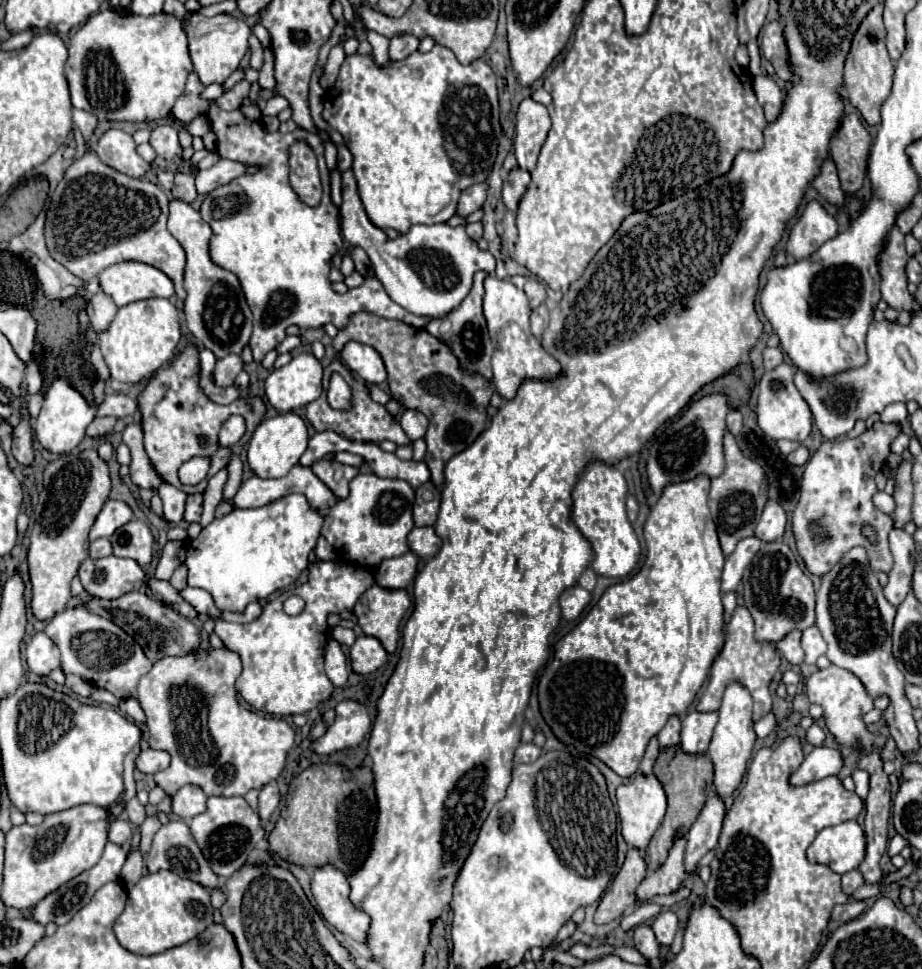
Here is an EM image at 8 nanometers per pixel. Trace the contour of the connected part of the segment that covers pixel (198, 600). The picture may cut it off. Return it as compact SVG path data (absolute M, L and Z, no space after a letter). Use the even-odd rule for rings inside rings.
M186 588L180 592L180 596L192 604L196 608L198 614L206 614L206 616L218 616L220 610L214 606L212 602L212 596L206 592L206 590L200 590L200 588Z

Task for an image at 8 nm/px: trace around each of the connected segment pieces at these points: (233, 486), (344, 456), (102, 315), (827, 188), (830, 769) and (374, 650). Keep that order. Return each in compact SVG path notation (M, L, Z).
M230 462L226 468L228 468L228 482L224 488L224 498L232 500L242 484L242 462Z
M338 452L334 456L334 460L342 462L342 464L348 464L348 466L356 466L356 468L364 466L364 458L360 458L358 454L352 454L352 452Z
M98 292L86 306L86 314L90 318L90 330L94 334L104 332L110 326L112 318L116 316L116 310L118 308L112 302L112 298L108 298L104 292Z
M826 158L824 164L822 164L822 170L820 174L816 176L816 180L812 182L812 186L820 192L820 196L824 200L828 200L830 204L842 208L844 204L844 192L840 188L840 182L838 182L838 174L836 174L836 166L832 162L832 158Z
M818 746L804 758L804 762L798 766L798 770L794 770L790 782L792 782L792 786L804 786L808 782L816 782L826 776L838 774L840 768L842 768L840 752L834 748Z
M360 636L350 648L350 660L352 660L352 670L356 674L366 676L376 672L388 660L388 654L376 638Z

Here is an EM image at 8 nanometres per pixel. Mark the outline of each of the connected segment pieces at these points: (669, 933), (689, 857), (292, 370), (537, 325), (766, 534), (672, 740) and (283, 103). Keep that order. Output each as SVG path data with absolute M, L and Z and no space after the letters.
M670 910L658 914L658 916L654 918L654 922L652 922L652 930L654 930L654 934L656 934L658 944L668 948L668 946L672 944L672 940L674 940L676 930L678 930L678 918L676 918L676 914L670 912Z
M708 794L708 800L700 816L696 818L696 822L688 832L686 856L684 856L684 868L688 874L692 874L694 868L698 866L698 860L716 846L724 814L726 814L724 800L720 800L716 794Z
M298 354L290 364L272 370L264 384L266 400L276 412L292 412L322 394L322 366L312 354Z
M542 304L542 306L534 308L532 314L530 314L530 328L532 328L532 334L534 334L536 338L540 338L546 326L548 326L548 306Z
M770 500L762 512L762 518L756 526L756 538L762 542L776 542L782 540L786 528L786 512L774 500Z
M672 716L666 726L658 732L658 742L660 742L660 752L676 746L680 742L680 718L678 716Z
M272 96L270 100L268 100L268 104L266 104L266 108L262 110L262 114L266 114L266 116L276 116L280 110L284 110L288 106L288 100L286 98L282 98L282 96Z

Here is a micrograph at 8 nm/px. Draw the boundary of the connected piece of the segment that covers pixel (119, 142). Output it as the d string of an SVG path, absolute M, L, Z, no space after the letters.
M108 130L98 140L96 152L102 162L132 178L142 178L150 170L150 162L144 162L144 158L138 156L132 136L122 130Z

